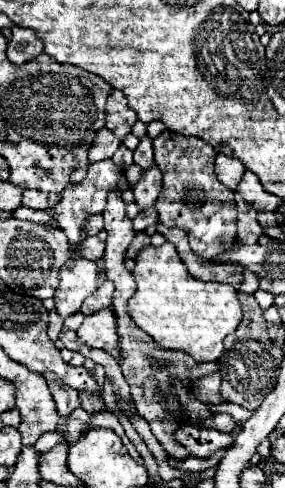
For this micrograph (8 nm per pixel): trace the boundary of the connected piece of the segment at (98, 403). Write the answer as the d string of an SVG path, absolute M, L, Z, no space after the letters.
M80 392L80 402L82 402L82 408L84 408L88 414L94 414L94 412L100 412L100 410L102 410L102 400L100 400L100 398L94 398L94 396L90 396L90 394Z

